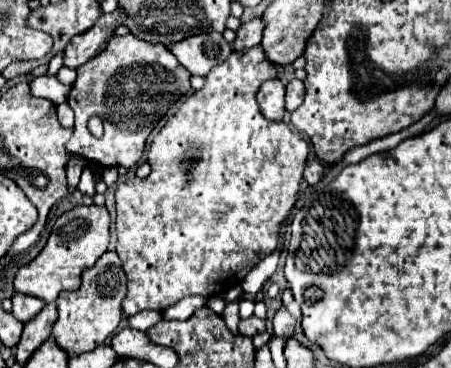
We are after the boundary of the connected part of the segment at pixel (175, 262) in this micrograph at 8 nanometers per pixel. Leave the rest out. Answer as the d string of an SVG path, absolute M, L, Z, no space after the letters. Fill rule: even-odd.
M261 44L253 46L251 50L245 52L231 52L231 56L227 58L227 62L215 66L215 70L211 70L211 74L207 74L205 78L205 86L201 90L195 90L177 110L177 114L173 118L167 120L167 124L163 126L163 130L153 138L149 152L147 152L147 162L151 166L151 174L147 178L129 178L125 182L121 182L115 190L115 202L117 202L117 220L115 220L115 228L117 228L117 256L121 258L125 276L127 276L127 296L123 300L123 310L133 316L141 310L157 310L163 312L167 306L173 306L175 302L179 302L185 296L217 296L225 290L229 290L231 286L237 286L243 282L243 278L251 272L253 266L257 266L263 258L267 258L271 252L277 250L279 244L279 232L281 232L281 224L285 222L285 218L291 214L293 206L295 206L295 196L299 192L299 182L303 178L303 168L309 156L309 144L307 140L291 130L287 124L283 122L271 122L265 120L259 106L257 106L257 90L265 80L277 78L277 70L275 64L263 54Z

